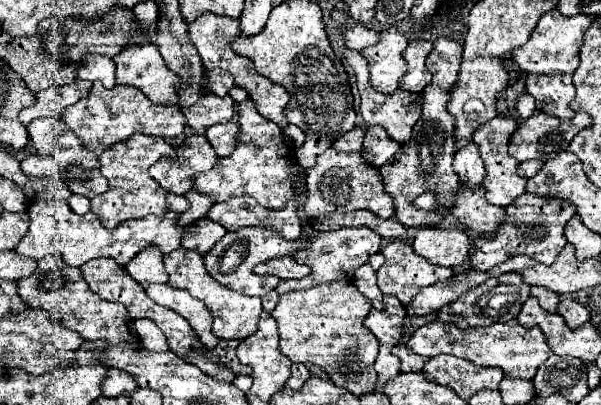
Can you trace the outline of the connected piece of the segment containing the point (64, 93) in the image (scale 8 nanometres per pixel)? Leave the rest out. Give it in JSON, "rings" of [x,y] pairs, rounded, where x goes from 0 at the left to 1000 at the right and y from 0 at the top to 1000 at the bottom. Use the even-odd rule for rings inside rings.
{"rings":[[[121,200],[115,210],[105,210],[105,215],[85,215],[85,220],[75,220],[68,230],[62,230],[62,254],[38,269],[32,294],[48,309],[55,294],[62,289],[101,289],[105,274],[128,254],[131,244],[145,240],[148,235],[148,220],[151,220],[151,205],[138,205],[138,200]]]}

